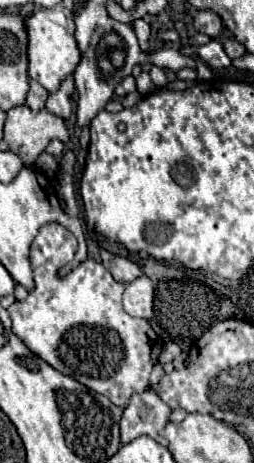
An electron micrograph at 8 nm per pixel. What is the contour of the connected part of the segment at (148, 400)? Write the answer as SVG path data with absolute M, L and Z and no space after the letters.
M153 390L133 394L121 418L121 442L127 444L139 436L149 436L161 446L167 446L167 440L159 434L159 430L169 422L169 414L171 408L153 394Z

